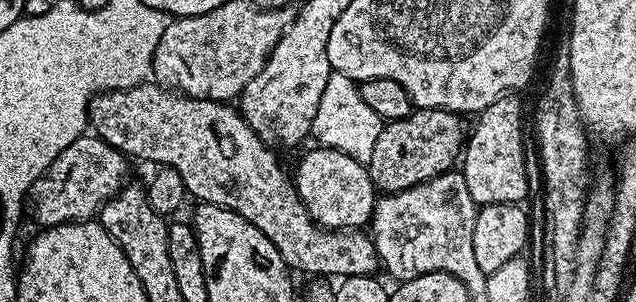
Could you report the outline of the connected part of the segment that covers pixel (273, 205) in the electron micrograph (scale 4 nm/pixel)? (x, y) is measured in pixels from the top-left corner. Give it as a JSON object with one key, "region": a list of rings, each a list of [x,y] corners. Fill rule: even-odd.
{"region":[[[144,81],[136,87],[101,91],[93,96],[87,107],[87,122],[94,134],[123,152],[124,156],[177,169],[192,200],[212,203],[245,217],[245,221],[261,229],[261,233],[273,241],[277,253],[281,253],[292,272],[304,271],[307,277],[346,277],[375,275],[380,270],[379,254],[370,234],[359,229],[328,231],[309,217],[299,194],[295,192],[292,176],[283,172],[278,157],[267,148],[270,146],[243,120],[234,106],[217,100],[195,99],[162,87],[155,81]]]}

